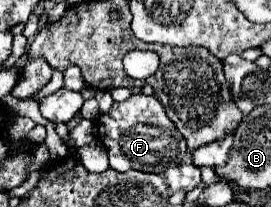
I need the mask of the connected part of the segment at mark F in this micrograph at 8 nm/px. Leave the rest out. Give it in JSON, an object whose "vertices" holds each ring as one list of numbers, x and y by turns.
{"vertices":[[133,94,125,102,115,102,107,114,97,118,99,140,109,152,109,166,117,172,143,170,153,174,163,174,169,166,179,166,187,154,183,136,175,124,167,118,165,108,155,96]]}

